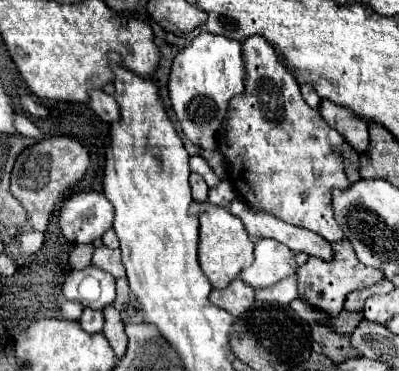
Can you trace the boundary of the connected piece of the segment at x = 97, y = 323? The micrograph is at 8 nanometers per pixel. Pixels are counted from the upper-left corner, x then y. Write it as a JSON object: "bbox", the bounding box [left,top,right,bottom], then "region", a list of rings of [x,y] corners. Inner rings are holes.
{"bbox":[78,308,104,332],"region":[[[86,308],[78,322],[86,332],[102,332],[102,328],[104,328],[104,316],[102,316],[100,310]]]}

